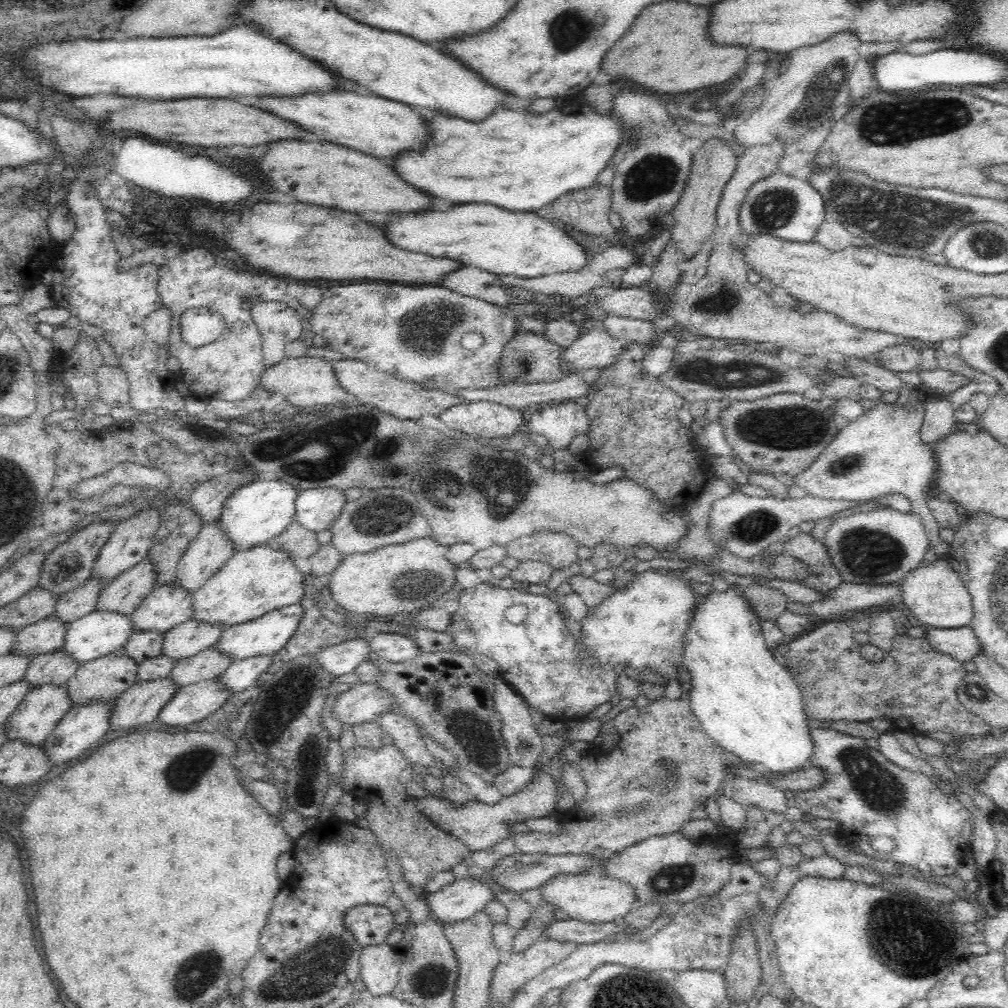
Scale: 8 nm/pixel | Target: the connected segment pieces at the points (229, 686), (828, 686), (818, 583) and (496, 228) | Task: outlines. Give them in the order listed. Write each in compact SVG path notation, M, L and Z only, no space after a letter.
M260 655L232 661L232 664L216 678L220 687L228 693L237 693L250 688L260 676L268 673L274 655Z
M829 620L820 628L802 638L781 644L772 651L774 658L793 676L801 690L805 715L820 721L867 722L876 716L887 718L891 724L917 734L941 730L956 737L984 736L990 733L990 725L969 711L957 697L956 688L966 674L963 661L936 652L925 638L908 638L896 635L893 649L879 665L868 663L860 654L861 645L854 639L853 630L844 621Z
M799 533L796 538L783 543L786 555L808 566L808 575L804 579L797 579L796 582L820 592L832 590L842 582L822 542L813 540L809 534Z
M462 204L456 206L448 212L442 210L426 210L426 212L418 212L418 214L394 214L388 224L386 224L386 236L390 238L392 244L396 244L402 250L410 250L410 252L422 252L422 254L430 254L430 256L438 256L438 258L452 258L452 260L460 260L464 266L478 266L482 270L488 270L494 274L516 274L520 278L538 278L539 276L546 276L547 274L556 274L561 272L578 272L584 267L589 266L591 257L585 253L585 249L574 237L568 234L568 229L558 228L554 223L546 221L544 218L534 214L534 212L512 212L504 210L494 204Z

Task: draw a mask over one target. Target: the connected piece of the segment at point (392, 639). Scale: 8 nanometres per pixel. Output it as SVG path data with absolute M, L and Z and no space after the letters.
M378 634L368 642L372 656L382 657L393 663L412 660L421 653L414 642L402 634Z

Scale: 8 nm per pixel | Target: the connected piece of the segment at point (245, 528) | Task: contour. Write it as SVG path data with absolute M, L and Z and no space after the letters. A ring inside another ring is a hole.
M259 477L242 485L227 498L217 522L221 530L234 543L234 553L264 545L281 534L295 518L295 501L298 489L282 479Z

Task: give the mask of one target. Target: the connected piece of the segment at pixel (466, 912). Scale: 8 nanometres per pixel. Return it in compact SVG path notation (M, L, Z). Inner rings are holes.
M484 877L454 879L432 893L423 893L430 915L441 923L458 922L482 911L494 900L492 884Z

